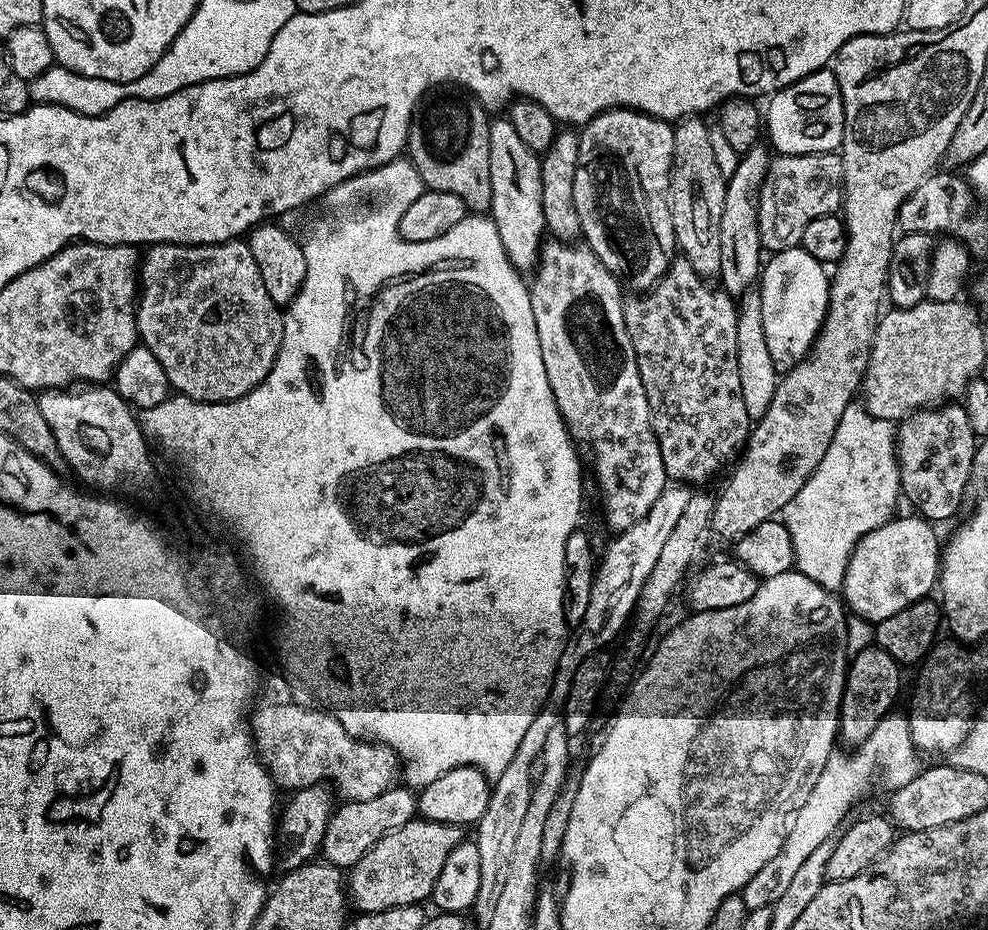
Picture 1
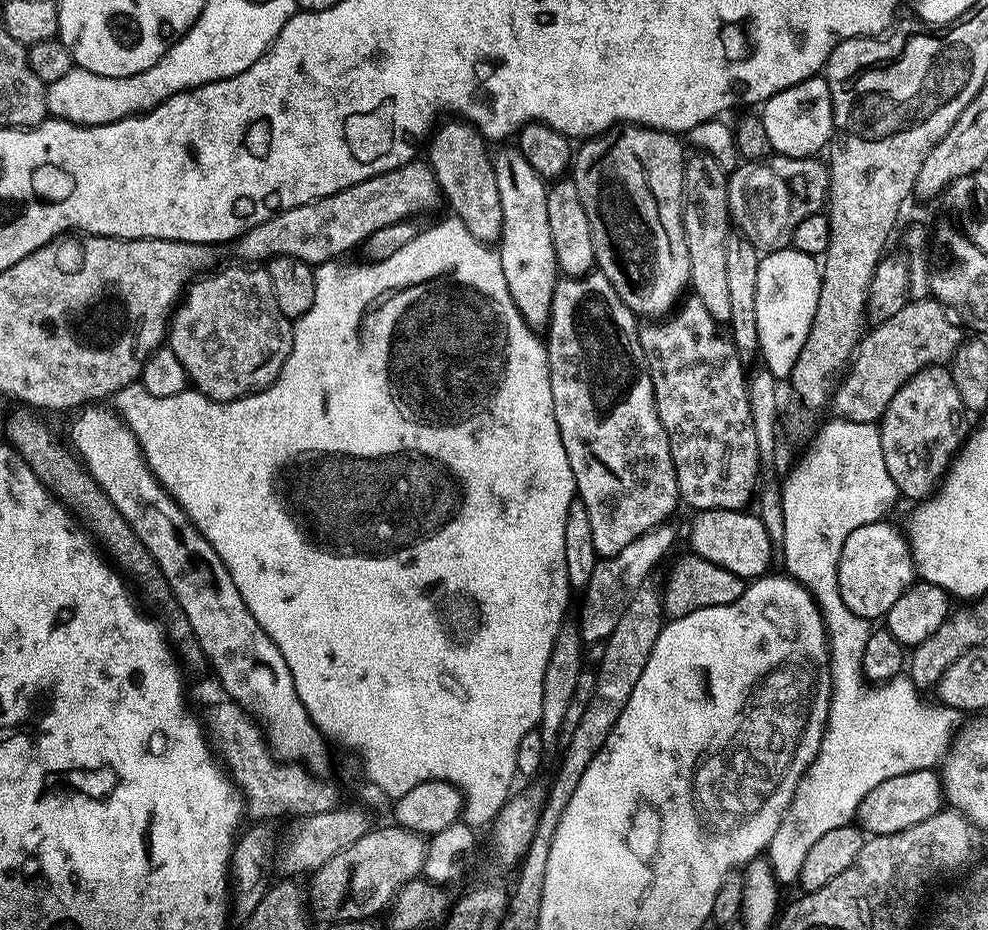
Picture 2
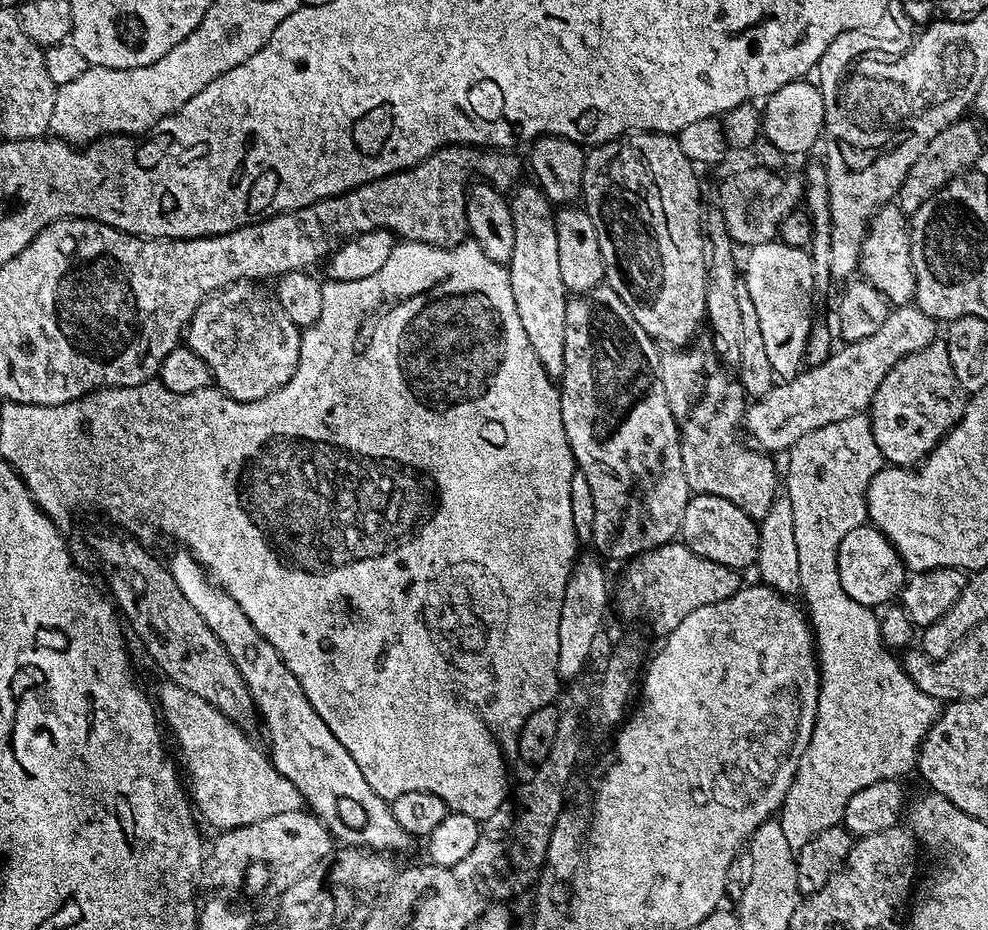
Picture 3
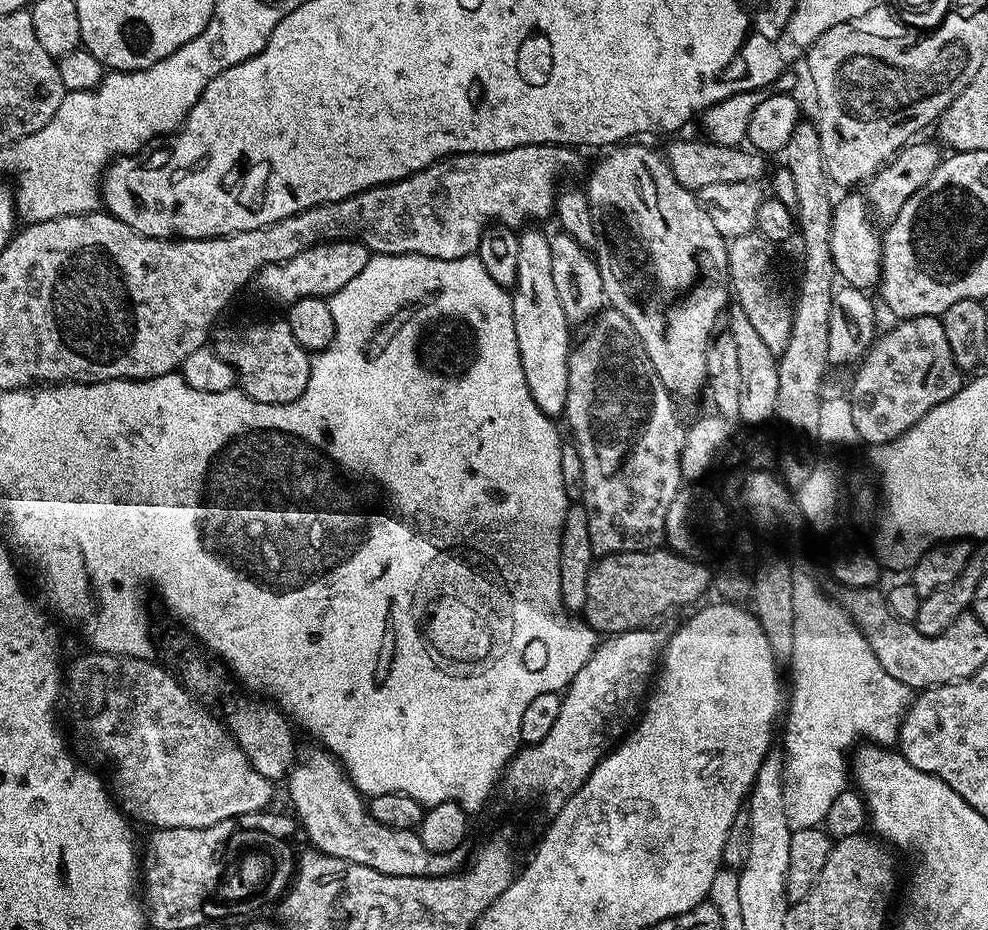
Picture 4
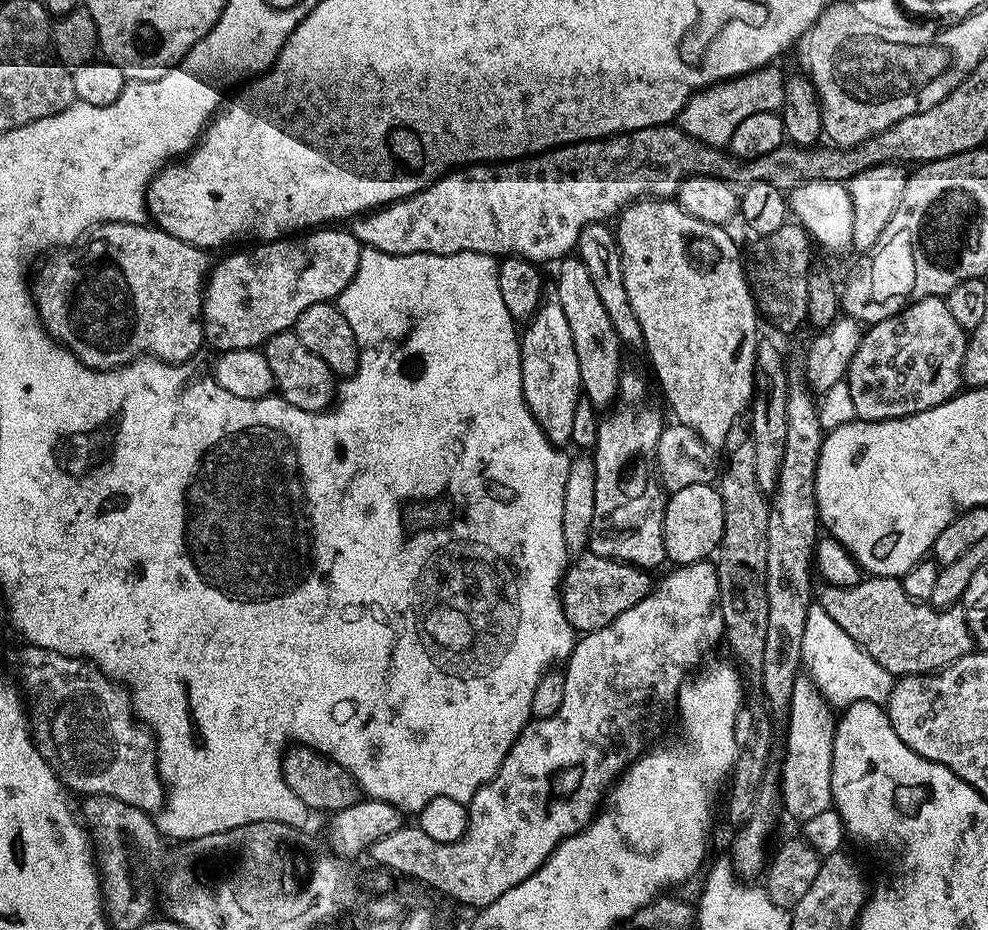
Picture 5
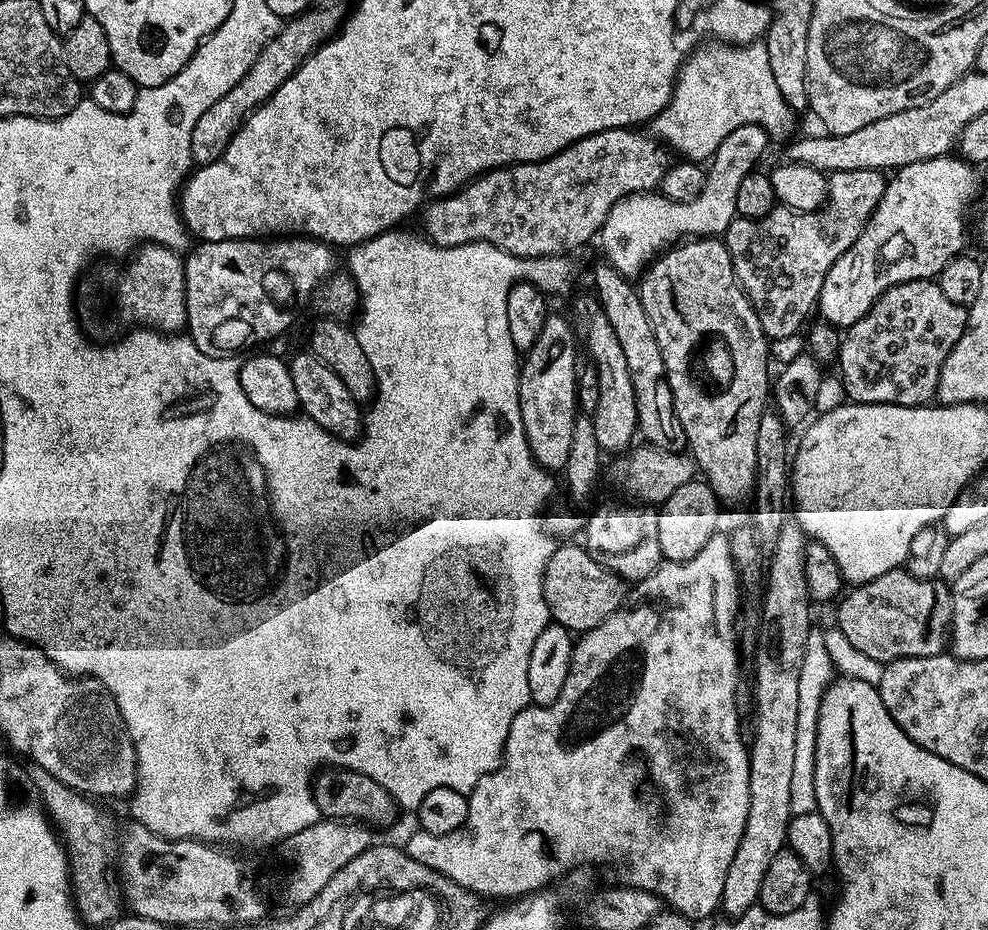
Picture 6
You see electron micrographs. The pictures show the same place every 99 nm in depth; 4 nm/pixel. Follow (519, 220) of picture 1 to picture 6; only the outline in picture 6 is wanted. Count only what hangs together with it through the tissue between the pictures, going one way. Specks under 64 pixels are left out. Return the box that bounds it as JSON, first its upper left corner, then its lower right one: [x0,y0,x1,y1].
[520,314,578,470]

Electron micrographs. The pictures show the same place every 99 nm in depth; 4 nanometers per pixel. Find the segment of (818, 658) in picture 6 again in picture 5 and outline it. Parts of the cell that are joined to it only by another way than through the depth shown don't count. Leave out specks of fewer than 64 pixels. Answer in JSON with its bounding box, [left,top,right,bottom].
[780,678,834,822]

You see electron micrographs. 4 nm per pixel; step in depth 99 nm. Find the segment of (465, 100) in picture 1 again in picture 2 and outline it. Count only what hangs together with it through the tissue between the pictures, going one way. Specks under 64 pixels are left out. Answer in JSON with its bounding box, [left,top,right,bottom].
[426,118,502,246]

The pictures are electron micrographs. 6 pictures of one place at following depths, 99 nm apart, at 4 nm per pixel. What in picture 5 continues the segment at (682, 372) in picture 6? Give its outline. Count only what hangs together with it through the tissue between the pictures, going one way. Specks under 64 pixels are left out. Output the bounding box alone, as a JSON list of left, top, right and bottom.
[614,198,758,446]

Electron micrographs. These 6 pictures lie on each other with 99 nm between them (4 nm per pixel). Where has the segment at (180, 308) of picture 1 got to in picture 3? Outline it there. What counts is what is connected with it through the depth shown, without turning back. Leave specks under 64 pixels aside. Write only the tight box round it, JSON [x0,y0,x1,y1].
[186,280,301,402]

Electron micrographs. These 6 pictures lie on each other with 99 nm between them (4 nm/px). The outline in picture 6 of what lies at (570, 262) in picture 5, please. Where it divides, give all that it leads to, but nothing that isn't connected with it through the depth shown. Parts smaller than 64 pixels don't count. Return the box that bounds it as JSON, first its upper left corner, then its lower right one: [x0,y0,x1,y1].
[576,294,638,453]

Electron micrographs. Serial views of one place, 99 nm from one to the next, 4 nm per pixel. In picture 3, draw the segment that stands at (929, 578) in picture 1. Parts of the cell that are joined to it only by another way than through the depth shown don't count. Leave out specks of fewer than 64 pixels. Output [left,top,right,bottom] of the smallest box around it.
[836,522,906,606]

